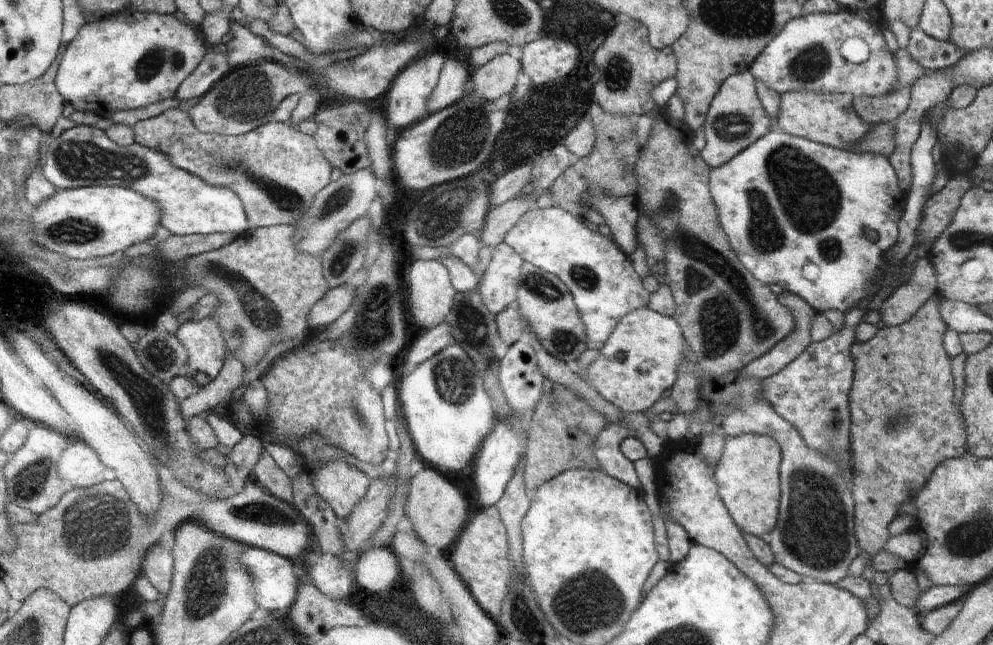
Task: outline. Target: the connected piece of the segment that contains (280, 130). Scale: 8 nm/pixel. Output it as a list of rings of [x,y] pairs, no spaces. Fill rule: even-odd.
[[[169,109],[156,117],[139,121],[131,130],[138,145],[164,154],[175,168],[191,173],[212,187],[228,188],[234,192],[255,227],[293,226],[312,205],[314,196],[331,182],[331,165],[316,147],[314,138],[300,133],[287,123],[269,122],[244,135],[221,136],[200,133],[186,111]]]

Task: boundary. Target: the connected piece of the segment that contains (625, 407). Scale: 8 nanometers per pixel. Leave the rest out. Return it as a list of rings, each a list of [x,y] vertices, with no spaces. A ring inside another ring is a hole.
[[[648,306],[627,313],[618,323],[600,354],[586,370],[583,378],[600,394],[624,413],[646,413],[661,394],[671,388],[677,380],[681,362],[687,360],[687,341],[679,325],[672,317],[653,312]]]

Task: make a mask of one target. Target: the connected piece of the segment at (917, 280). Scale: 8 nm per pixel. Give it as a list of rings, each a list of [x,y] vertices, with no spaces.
[[[926,257],[913,264],[911,278],[884,300],[880,315],[886,327],[905,324],[937,291],[934,268]]]

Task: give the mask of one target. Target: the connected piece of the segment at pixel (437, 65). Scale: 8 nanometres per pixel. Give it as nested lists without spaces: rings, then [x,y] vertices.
[[[440,52],[428,54],[424,58],[418,58],[412,61],[406,69],[403,69],[394,78],[394,81],[388,86],[387,92],[378,102],[382,110],[384,110],[389,124],[405,129],[432,114],[431,111],[427,110],[427,99],[438,85],[446,59],[446,56]]]

